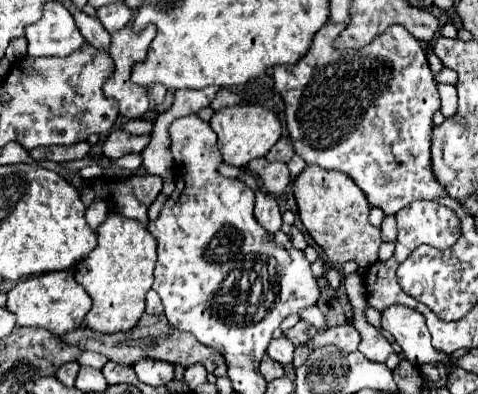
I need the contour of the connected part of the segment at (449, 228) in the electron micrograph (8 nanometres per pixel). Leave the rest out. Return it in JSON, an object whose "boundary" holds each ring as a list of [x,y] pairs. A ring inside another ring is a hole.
{"boundary":[[[414,202],[402,208],[396,214],[398,222],[398,240],[396,252],[402,252],[402,260],[410,256],[406,248],[398,248],[398,244],[430,244],[439,250],[444,250],[458,240],[460,219],[450,210],[432,202]]]}

